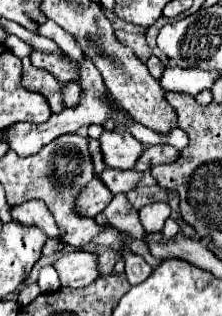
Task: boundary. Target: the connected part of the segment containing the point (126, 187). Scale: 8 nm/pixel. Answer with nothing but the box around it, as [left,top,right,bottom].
[101,169,143,193]

